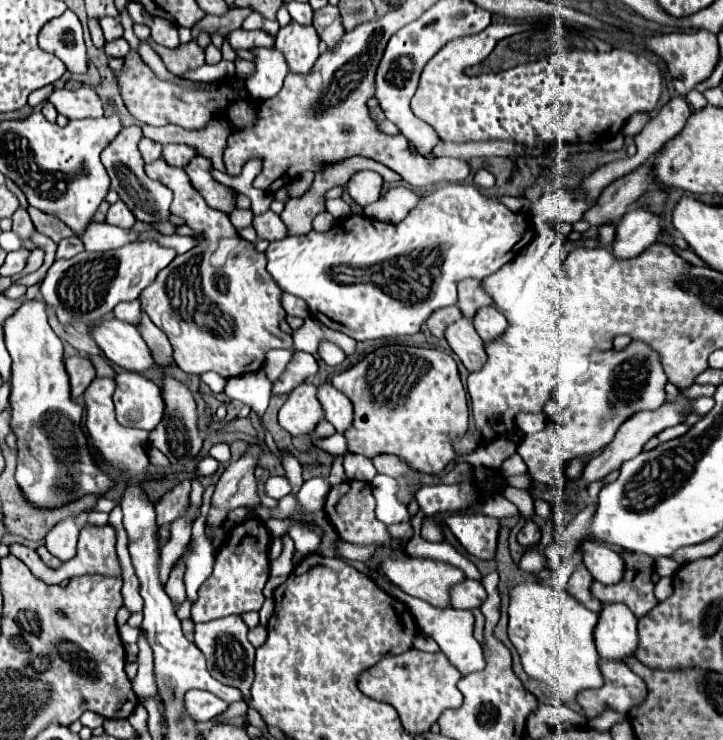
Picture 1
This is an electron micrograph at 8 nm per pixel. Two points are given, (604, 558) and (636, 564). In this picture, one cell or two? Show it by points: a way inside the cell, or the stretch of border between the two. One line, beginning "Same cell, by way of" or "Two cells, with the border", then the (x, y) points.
Two cells, with the border (594, 581), (606, 585), (613, 585), (617, 584), (617, 582), (620, 582), (623, 579), (626, 568), (624, 558), (621, 554)

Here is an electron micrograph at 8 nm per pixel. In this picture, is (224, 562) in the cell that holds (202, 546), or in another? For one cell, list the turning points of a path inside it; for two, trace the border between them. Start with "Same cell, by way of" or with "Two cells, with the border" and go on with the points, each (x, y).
Two cells, with the border (192, 603), (197, 601), (201, 584), (211, 575), (216, 549)

